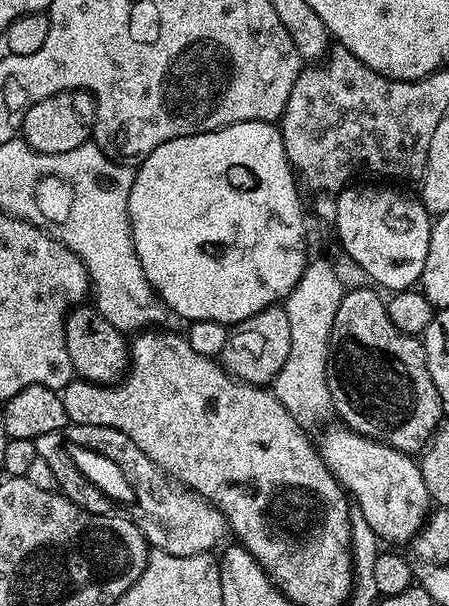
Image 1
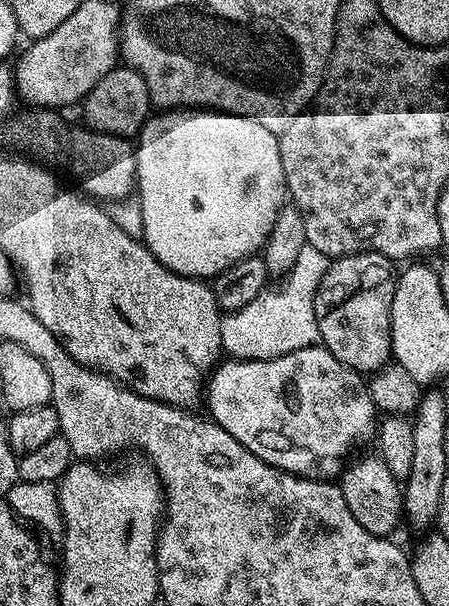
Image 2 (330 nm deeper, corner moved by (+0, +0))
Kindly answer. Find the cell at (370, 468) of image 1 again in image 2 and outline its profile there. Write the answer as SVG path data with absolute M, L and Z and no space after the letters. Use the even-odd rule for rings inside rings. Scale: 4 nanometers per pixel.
M322 346L294 350L269 360L225 359L207 377L206 400L207 396L207 411L226 434L238 438L238 442L262 458L264 464L311 480L331 481L339 477L352 443L363 436L371 437L378 423L378 413L368 393L365 377L338 362L338 358Z

